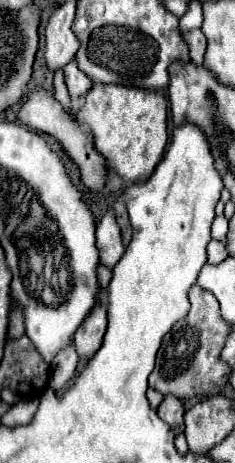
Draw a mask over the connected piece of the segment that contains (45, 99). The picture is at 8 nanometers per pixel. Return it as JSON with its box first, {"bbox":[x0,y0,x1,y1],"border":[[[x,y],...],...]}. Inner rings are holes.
{"bbox":[18,90,108,192],"border":[[[44,90],[32,92],[32,94],[28,96],[28,100],[26,100],[26,104],[20,108],[18,118],[20,118],[24,124],[28,124],[28,126],[32,126],[32,128],[36,128],[36,130],[42,130],[42,132],[46,132],[46,134],[56,136],[56,138],[62,142],[62,146],[66,148],[66,152],[68,152],[68,154],[74,158],[74,162],[80,166],[82,182],[84,182],[90,190],[94,190],[94,192],[102,192],[102,190],[104,190],[104,184],[106,184],[106,178],[108,178],[108,172],[106,172],[106,168],[104,168],[104,158],[94,150],[92,136],[86,134],[86,132],[82,130],[82,126],[80,126],[70,114],[64,112],[64,108],[60,106],[60,102],[58,102],[54,96],[50,96],[50,94],[44,92]]]}

